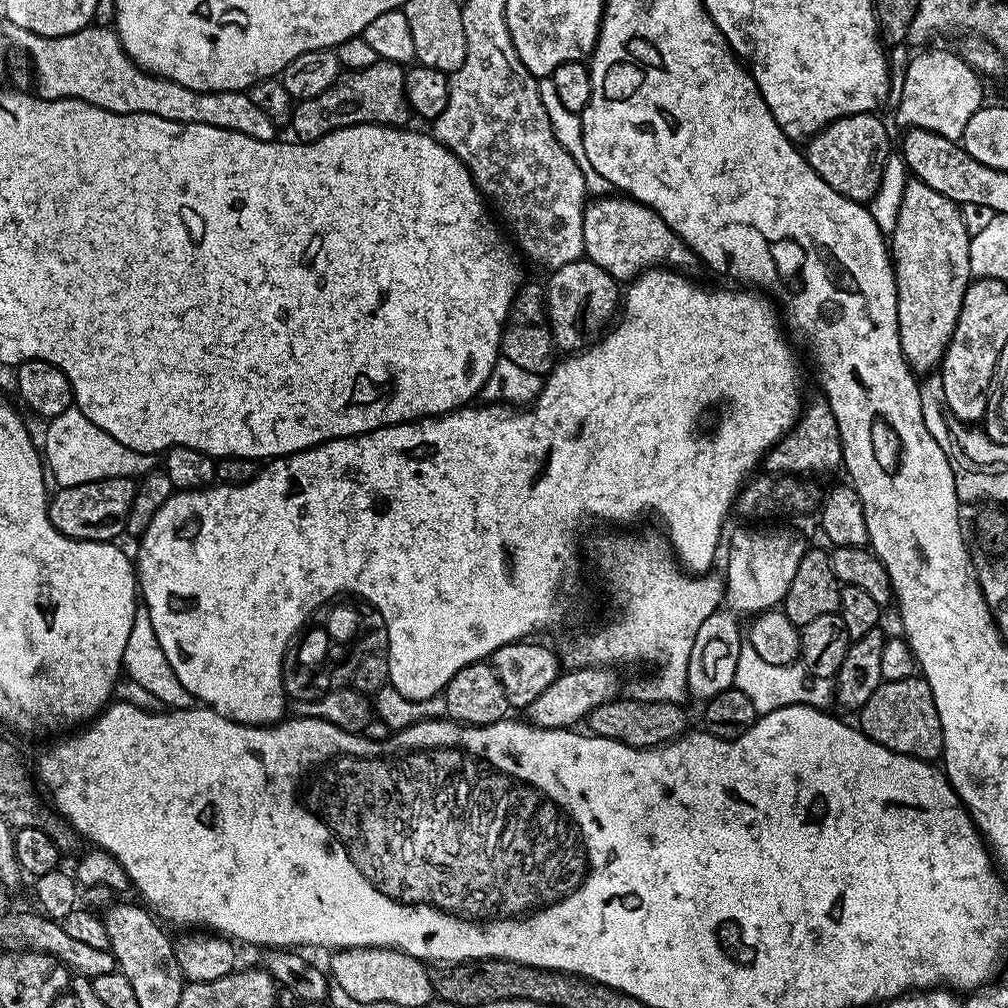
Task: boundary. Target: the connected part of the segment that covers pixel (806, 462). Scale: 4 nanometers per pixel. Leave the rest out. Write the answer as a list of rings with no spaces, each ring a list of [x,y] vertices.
[[[822,394],[807,397],[794,427],[774,448],[768,449],[762,464],[772,474],[808,474],[804,472],[832,472],[841,467],[844,459],[842,438],[838,434],[838,418],[830,410],[830,402]]]

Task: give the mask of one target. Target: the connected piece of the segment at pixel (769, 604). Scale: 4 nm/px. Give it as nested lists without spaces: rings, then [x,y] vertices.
[[[752,526],[756,528],[736,528],[732,532],[732,537],[727,537],[726,548],[728,544],[728,569],[725,570],[723,579],[726,581],[726,604],[729,604],[736,612],[748,612],[747,614],[755,614],[757,612],[767,612],[775,609],[781,603],[786,594],[786,590],[790,586],[791,579],[794,578],[794,570],[798,570],[798,562],[802,560],[806,551],[806,543],[792,528],[768,528],[772,526]]]

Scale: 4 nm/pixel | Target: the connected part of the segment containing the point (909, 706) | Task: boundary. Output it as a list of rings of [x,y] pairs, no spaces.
[[[919,675],[881,682],[874,694],[870,694],[867,702],[860,707],[858,719],[860,731],[890,750],[929,762],[935,761],[943,753],[938,710],[934,706],[930,686]]]

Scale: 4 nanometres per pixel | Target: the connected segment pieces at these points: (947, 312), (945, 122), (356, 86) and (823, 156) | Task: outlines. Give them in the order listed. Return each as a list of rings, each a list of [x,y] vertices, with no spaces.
[[[912,178],[904,188],[902,194],[902,206],[898,210],[898,222],[894,230],[890,233],[890,255],[892,257],[892,266],[896,270],[896,297],[898,298],[898,338],[902,342],[902,354],[906,358],[908,365],[912,367],[913,372],[923,374],[937,367],[944,358],[944,349],[947,348],[950,338],[954,332],[954,326],[958,322],[958,314],[962,310],[962,298],[966,294],[970,283],[972,271],[970,270],[970,227],[964,221],[961,205],[954,203],[946,194],[938,194],[938,190],[930,190],[926,182]]]
[[[928,50],[917,51],[920,53],[909,62],[908,69],[904,72],[904,81],[900,84],[900,101],[896,104],[896,120],[904,130],[921,128],[949,138],[959,137],[977,107],[985,103],[984,88],[980,85],[981,77],[974,69],[962,66],[961,57],[955,51],[952,51],[953,53],[924,51]]]
[[[376,59],[374,66],[353,72],[341,71],[340,77],[322,94],[299,101],[292,110],[290,131],[300,142],[317,140],[339,128],[355,124],[387,124],[403,128],[409,123],[410,109],[406,102],[405,65]]]
[[[870,112],[843,116],[830,122],[806,144],[808,165],[820,175],[822,182],[834,186],[838,194],[851,200],[867,202],[876,195],[884,163],[890,155],[888,128],[878,117]]]

